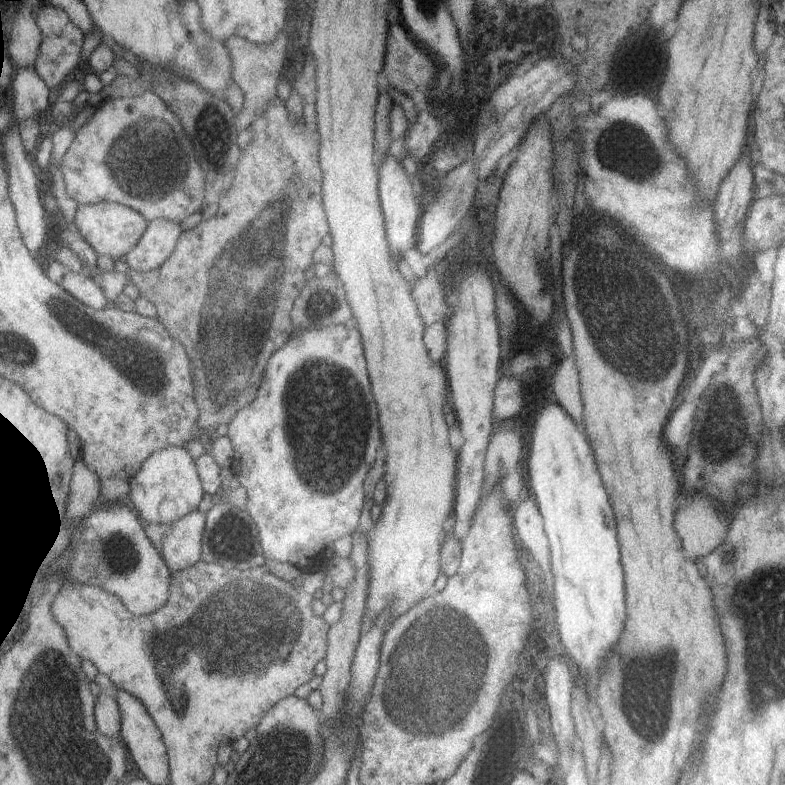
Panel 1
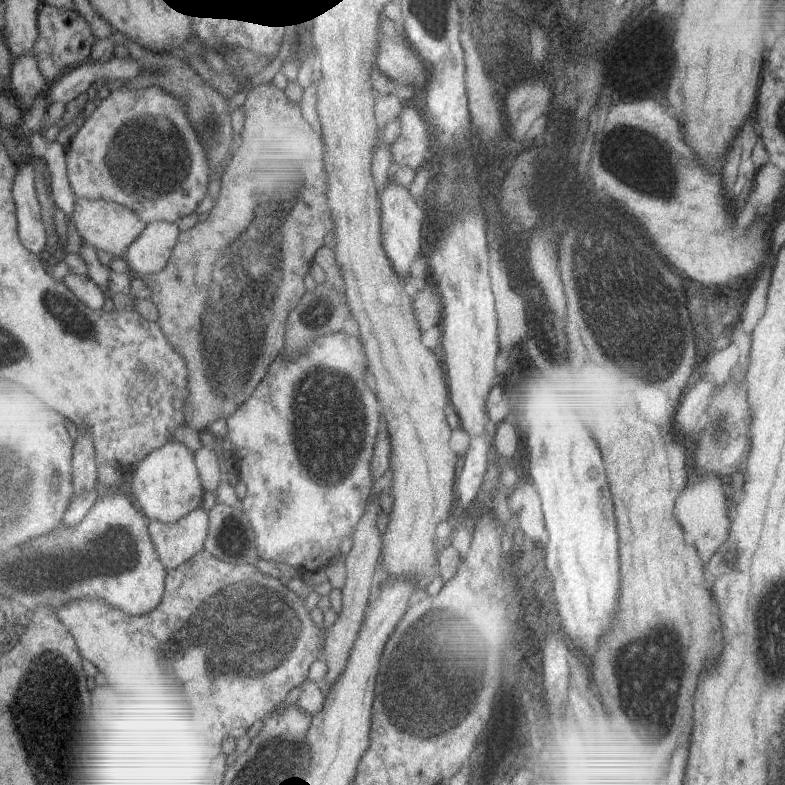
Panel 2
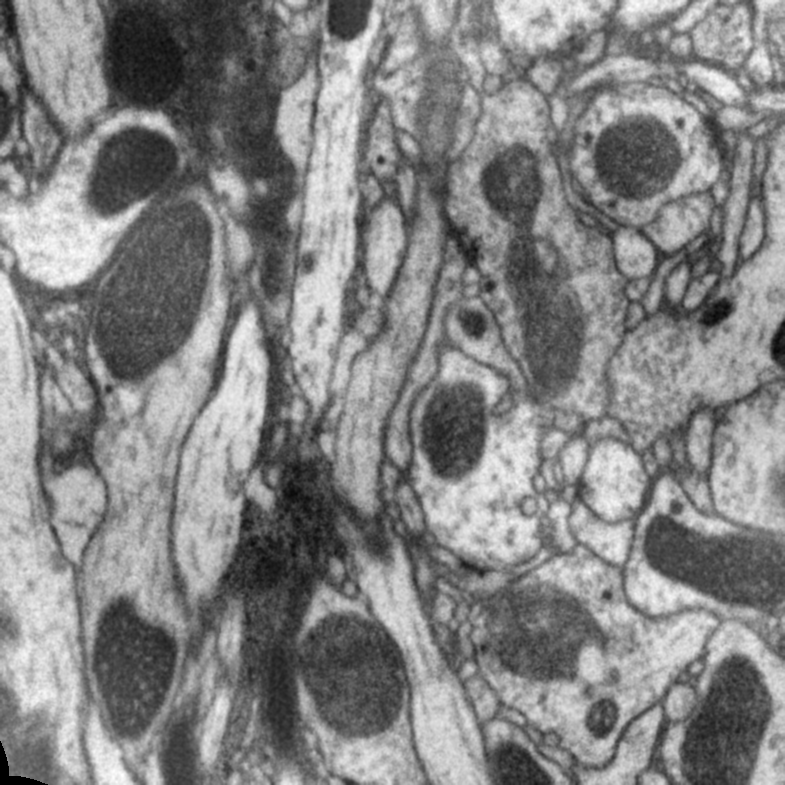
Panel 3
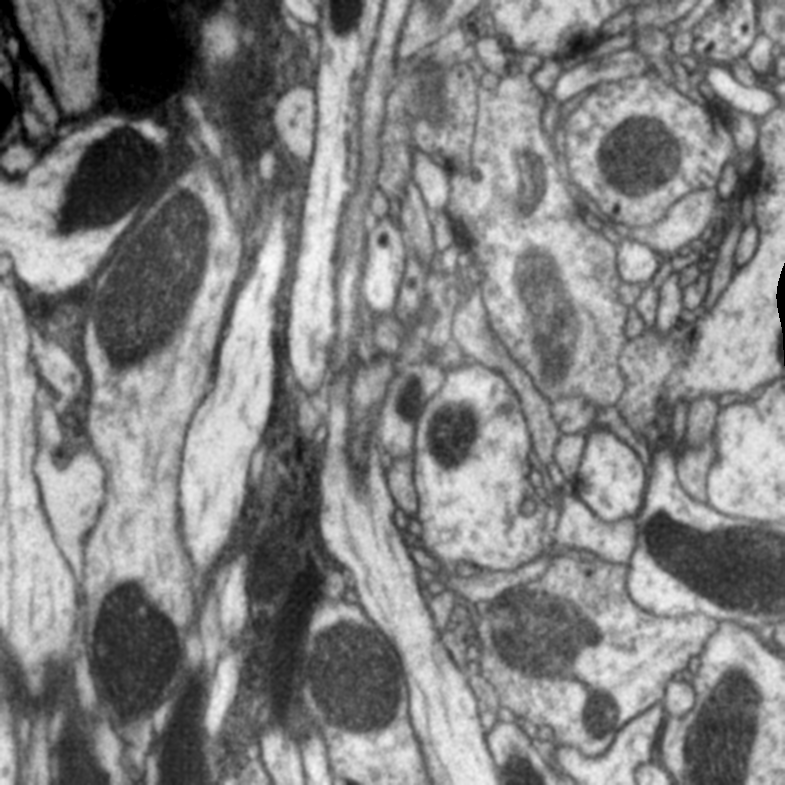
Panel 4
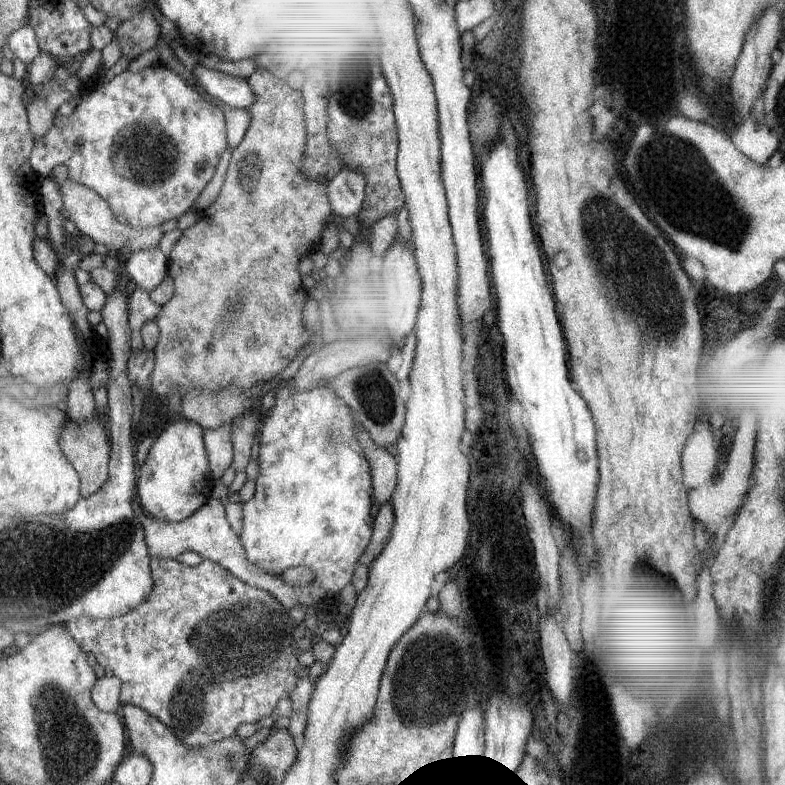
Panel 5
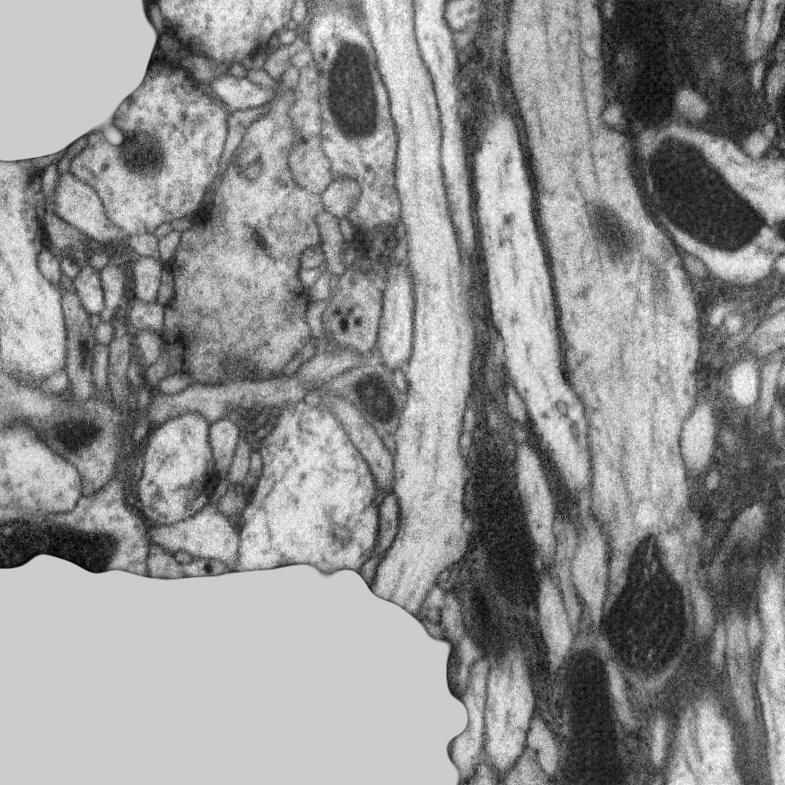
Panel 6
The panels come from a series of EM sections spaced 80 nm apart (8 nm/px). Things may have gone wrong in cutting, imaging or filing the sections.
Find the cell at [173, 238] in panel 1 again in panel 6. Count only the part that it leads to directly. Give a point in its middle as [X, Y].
[148, 271]

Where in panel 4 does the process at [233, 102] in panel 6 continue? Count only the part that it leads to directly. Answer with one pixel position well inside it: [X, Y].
[624, 64]

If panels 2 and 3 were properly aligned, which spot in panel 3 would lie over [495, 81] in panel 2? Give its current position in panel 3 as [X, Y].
[289, 81]

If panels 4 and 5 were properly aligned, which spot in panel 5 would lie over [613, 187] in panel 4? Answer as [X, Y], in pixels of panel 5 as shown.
[171, 187]

